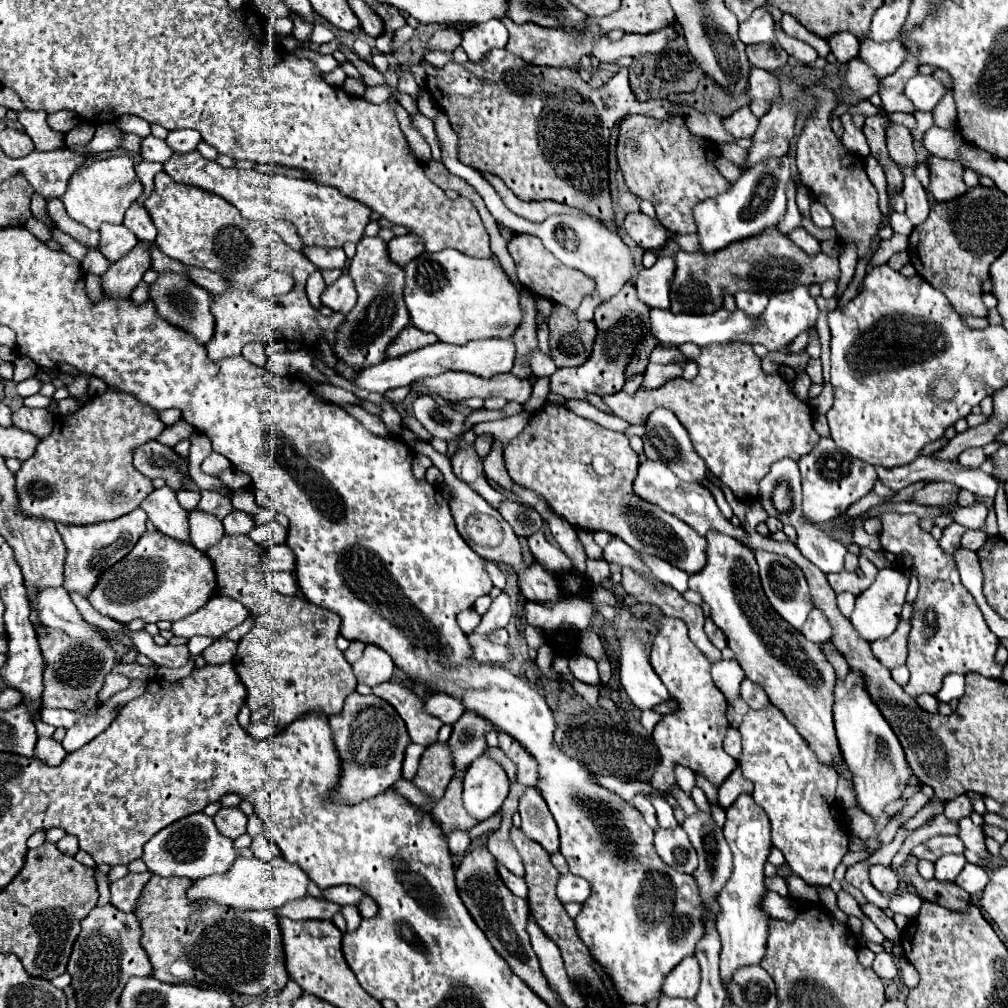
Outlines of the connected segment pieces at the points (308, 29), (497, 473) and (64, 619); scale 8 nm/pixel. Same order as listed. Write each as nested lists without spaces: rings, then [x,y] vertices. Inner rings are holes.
[[[292,12],[289,17],[291,18],[294,24],[292,35],[295,36],[295,38],[297,38],[300,42],[305,43],[310,41],[314,25],[302,21],[300,17],[298,17],[295,13]]]
[[[493,448],[493,450],[489,452],[489,456],[485,458],[485,474],[487,474],[487,478],[493,480],[495,484],[499,484],[499,486],[511,490],[511,478],[509,478],[509,474],[507,474],[505,460],[503,460],[503,456],[501,456],[499,450],[501,450],[501,448]]]
[[[49,588],[45,592],[39,592],[33,602],[39,610],[41,620],[49,628],[61,628],[77,640],[87,640],[89,636],[105,636],[101,632],[95,632],[91,624],[83,620],[65,588]]]

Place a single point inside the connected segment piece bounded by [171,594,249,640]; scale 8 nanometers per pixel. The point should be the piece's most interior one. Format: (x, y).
(220, 614)

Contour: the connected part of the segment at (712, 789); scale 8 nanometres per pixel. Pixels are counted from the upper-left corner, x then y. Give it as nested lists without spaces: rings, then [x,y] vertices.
[[[697,776],[697,786],[705,792],[705,796],[707,796],[707,800],[711,804],[717,804],[717,786],[713,786],[711,782],[707,782],[703,776]]]

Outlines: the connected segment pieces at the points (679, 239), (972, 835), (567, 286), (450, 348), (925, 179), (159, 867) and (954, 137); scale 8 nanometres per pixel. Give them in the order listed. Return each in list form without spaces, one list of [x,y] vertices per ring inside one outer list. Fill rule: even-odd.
[[[673,236],[673,240],[679,244],[681,250],[687,250],[687,252],[693,252],[693,250],[699,250],[697,248],[697,236]]]
[[[961,818],[959,820],[959,838],[965,842],[965,858],[971,864],[987,868],[991,864],[991,854],[985,846],[985,834],[981,826],[975,826],[971,818]]]
[[[515,234],[509,242],[509,254],[515,260],[515,270],[517,270],[517,280],[521,286],[533,294],[539,294],[551,302],[563,304],[569,310],[577,310],[581,300],[593,292],[593,280],[589,280],[583,272],[577,272],[575,268],[569,268],[561,264],[543,244],[539,238],[529,236],[529,234]]]
[[[499,338],[477,340],[477,342],[467,342],[463,346],[435,342],[433,346],[425,346],[425,348],[413,350],[413,352],[403,354],[399,358],[387,358],[381,364],[375,364],[373,368],[363,368],[353,382],[359,388],[365,388],[369,392],[385,394],[391,388],[411,386],[415,380],[437,376],[437,374],[443,374],[447,370],[469,372],[469,374],[481,376],[481,378],[491,378],[491,376],[501,374],[501,372],[511,372],[513,358],[515,358],[515,348],[513,348],[513,340],[511,338],[507,338],[507,340],[499,340]]]
[[[924,161],[923,163],[920,163],[917,168],[915,169],[915,176],[916,178],[921,182],[922,186],[927,192],[927,196],[929,196],[929,202],[931,204],[935,204],[937,200],[931,196],[931,192],[928,191],[929,186],[929,170],[927,167],[927,163]]]
[[[197,812],[193,816],[173,822],[169,828],[157,832],[143,850],[141,860],[147,864],[149,872],[159,876],[185,876],[189,880],[197,880],[209,874],[227,872],[237,858],[233,842],[225,838],[213,824],[213,818],[205,812]]]
[[[933,126],[925,132],[923,144],[933,156],[949,158],[949,160],[961,160],[959,148],[963,144],[963,138],[955,128],[953,130],[941,130],[941,128]]]

